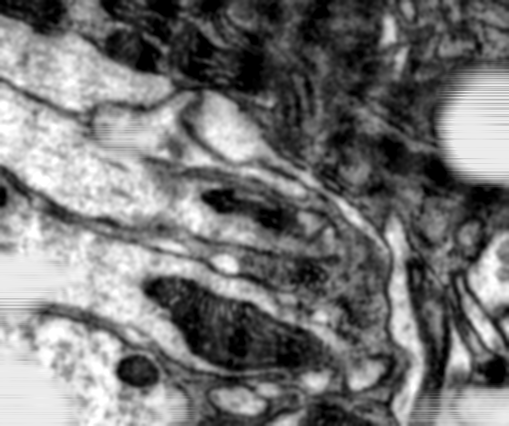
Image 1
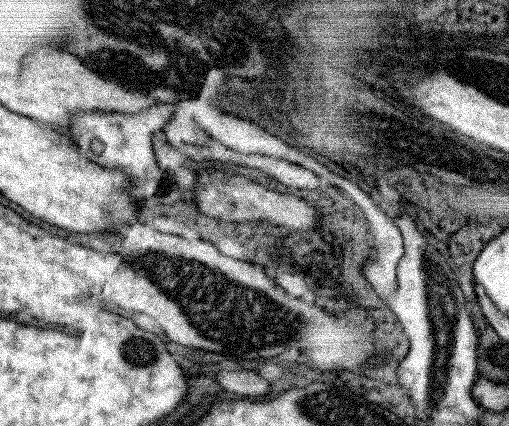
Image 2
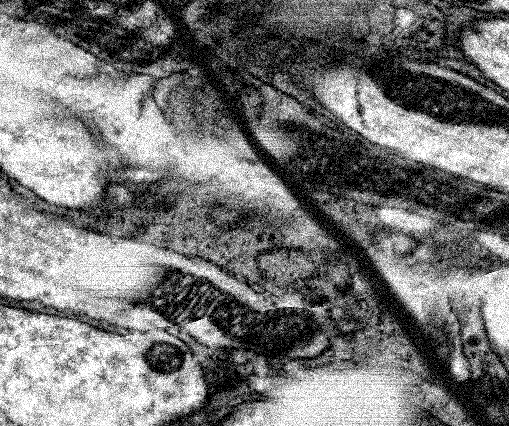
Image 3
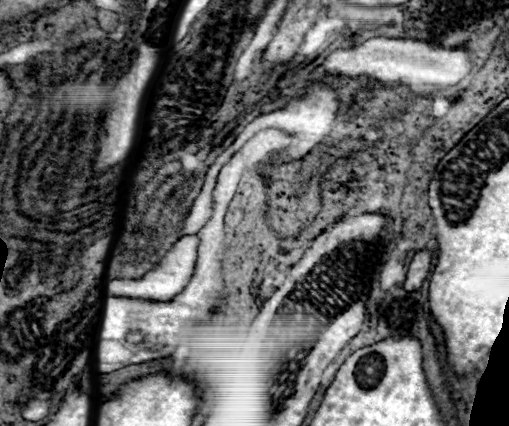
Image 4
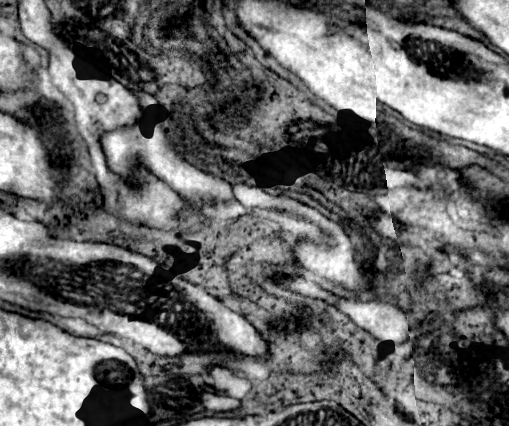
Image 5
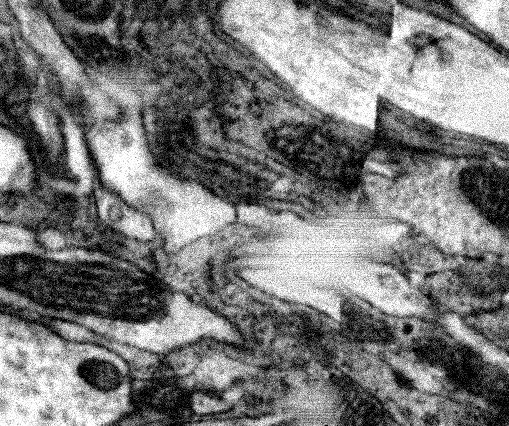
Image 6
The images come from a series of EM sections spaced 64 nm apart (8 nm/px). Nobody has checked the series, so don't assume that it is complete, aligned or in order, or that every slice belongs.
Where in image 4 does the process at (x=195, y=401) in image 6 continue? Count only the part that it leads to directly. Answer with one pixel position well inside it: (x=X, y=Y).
(x=421, y=266)

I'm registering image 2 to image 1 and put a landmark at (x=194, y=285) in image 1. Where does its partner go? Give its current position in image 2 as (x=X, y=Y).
(x=203, y=269)

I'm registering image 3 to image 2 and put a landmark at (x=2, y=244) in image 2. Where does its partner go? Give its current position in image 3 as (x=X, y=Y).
(x=13, y=233)

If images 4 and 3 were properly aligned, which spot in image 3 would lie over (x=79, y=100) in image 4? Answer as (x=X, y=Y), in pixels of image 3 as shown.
(x=300, y=3)

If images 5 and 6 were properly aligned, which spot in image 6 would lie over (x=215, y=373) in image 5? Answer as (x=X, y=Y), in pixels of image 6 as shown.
(x=211, y=378)

